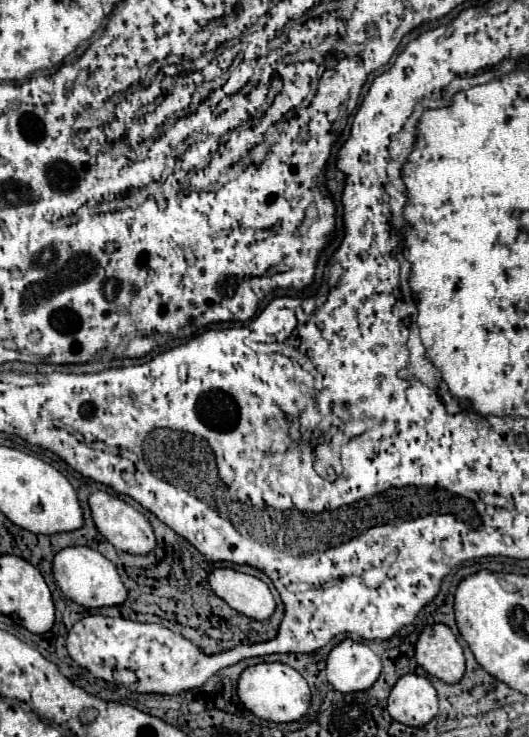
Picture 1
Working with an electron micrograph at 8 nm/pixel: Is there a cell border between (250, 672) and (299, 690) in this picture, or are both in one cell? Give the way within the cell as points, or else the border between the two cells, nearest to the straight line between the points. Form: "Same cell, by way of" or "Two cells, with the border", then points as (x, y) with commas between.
Same cell, by way of (275, 680)

